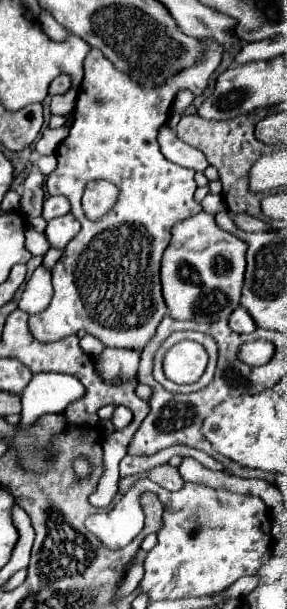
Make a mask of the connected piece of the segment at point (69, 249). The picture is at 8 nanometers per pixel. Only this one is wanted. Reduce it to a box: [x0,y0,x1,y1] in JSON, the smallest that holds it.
[28,40,224,350]

